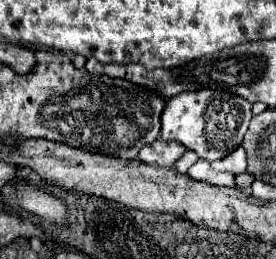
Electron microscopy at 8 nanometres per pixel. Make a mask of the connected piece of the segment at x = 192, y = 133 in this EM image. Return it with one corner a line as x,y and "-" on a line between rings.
201,89
191,93
179,93
171,97
161,113
161,137
165,141
179,141
187,149
195,151
201,159
217,161
227,157
243,141
249,127
251,103
235,93
221,89

